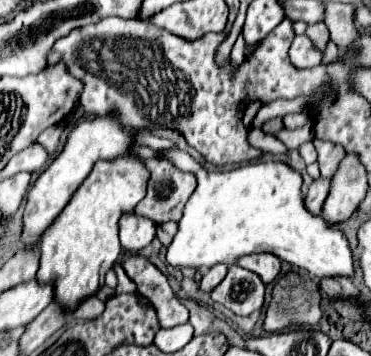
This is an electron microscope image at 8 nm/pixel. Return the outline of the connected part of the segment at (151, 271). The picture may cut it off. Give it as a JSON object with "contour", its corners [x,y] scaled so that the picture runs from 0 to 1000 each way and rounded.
{"contour":[[[364,708],[332,730],[342,775],[369,798],[369,815],[412,848],[439,921],[466,921],[509,899],[509,871],[466,826],[450,775],[385,713]]]}

